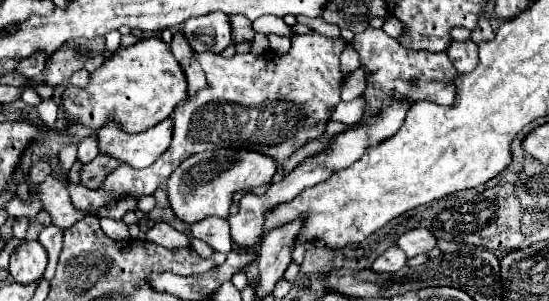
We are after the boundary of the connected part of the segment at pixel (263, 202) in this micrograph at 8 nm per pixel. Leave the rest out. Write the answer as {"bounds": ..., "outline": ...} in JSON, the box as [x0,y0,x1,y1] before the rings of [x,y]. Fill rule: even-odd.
{"bounds":[227,27,459,285],"outline":[[[373,27],[365,29],[363,33],[357,33],[351,45],[361,57],[361,69],[365,71],[365,79],[367,79],[367,87],[361,95],[361,99],[365,101],[365,113],[363,113],[361,121],[347,127],[345,131],[341,131],[331,141],[327,151],[321,151],[319,155],[307,157],[301,165],[297,165],[283,179],[273,181],[271,187],[263,195],[245,193],[239,201],[239,213],[235,217],[227,219],[229,225],[231,225],[233,241],[237,241],[243,249],[253,249],[255,251],[255,259],[245,267],[245,273],[247,273],[247,279],[249,279],[251,285],[257,283],[257,253],[259,253],[259,245],[261,245],[265,215],[269,211],[273,211],[281,203],[287,203],[287,201],[295,199],[301,191],[329,179],[333,173],[349,167],[357,159],[361,159],[361,155],[367,149],[371,149],[371,147],[379,145],[381,141],[393,137],[401,129],[401,125],[405,121],[405,115],[407,115],[409,107],[415,101],[427,99],[427,101],[433,101],[433,103],[439,103],[439,105],[451,105],[453,99],[455,99],[453,79],[459,73],[453,67],[453,63],[449,61],[447,51],[429,53],[429,51],[405,49],[405,47],[397,45],[397,39],[389,37],[383,29],[373,29]]]}

